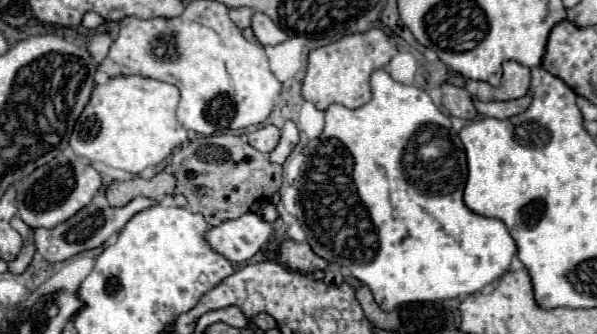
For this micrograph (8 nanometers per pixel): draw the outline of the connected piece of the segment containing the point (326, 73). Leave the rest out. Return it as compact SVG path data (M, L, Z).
M372 28L362 34L348 34L332 44L320 46L308 56L308 72L302 84L302 96L314 102L320 110L326 110L334 102L346 108L360 108L372 96L370 74L378 68L384 68L396 52L396 46L380 28Z

